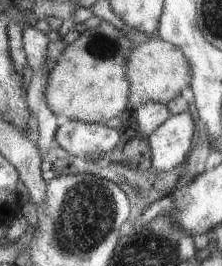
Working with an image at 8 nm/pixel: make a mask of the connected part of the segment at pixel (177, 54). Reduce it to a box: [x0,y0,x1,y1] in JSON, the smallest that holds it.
[126,37,192,109]

